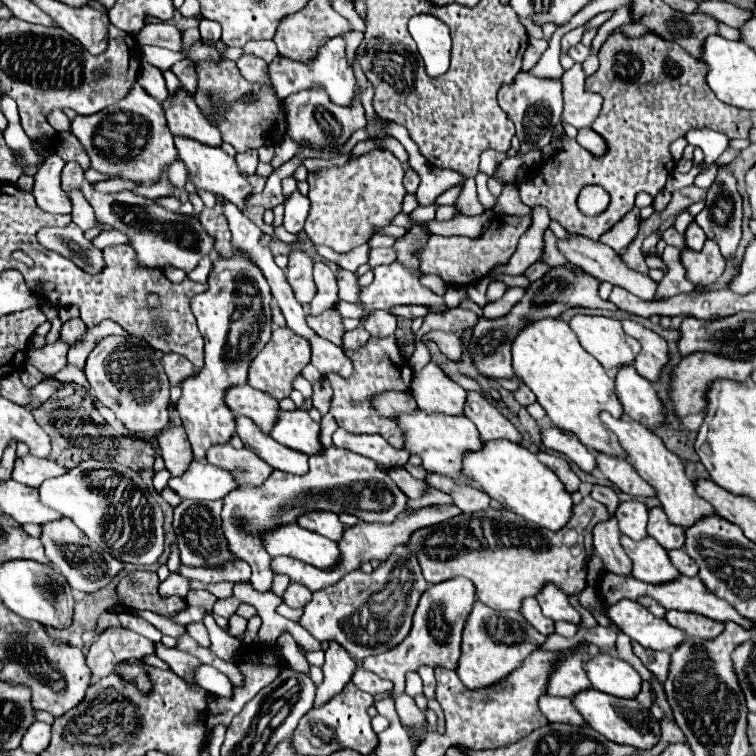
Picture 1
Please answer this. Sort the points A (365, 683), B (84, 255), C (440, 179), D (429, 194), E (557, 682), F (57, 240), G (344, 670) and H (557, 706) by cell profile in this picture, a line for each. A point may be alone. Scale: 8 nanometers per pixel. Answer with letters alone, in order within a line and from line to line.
A
B F
C D
E
G
H

